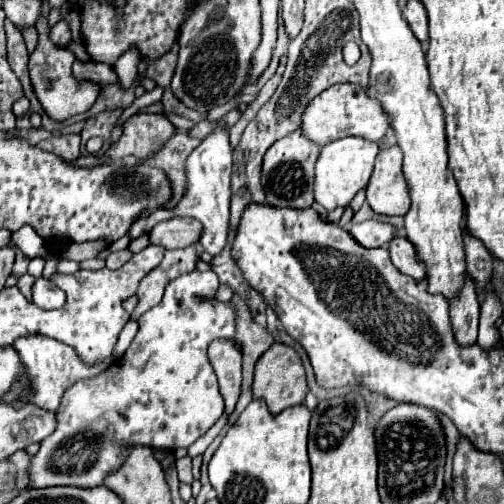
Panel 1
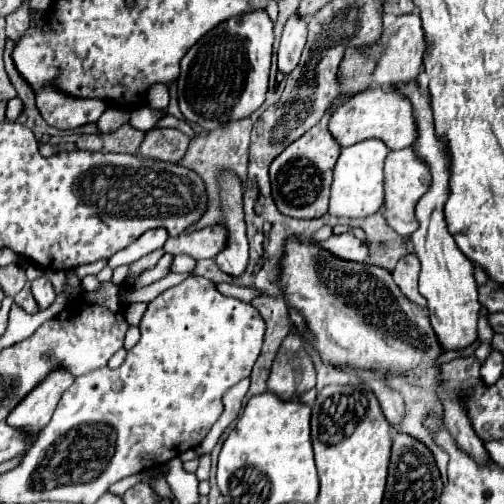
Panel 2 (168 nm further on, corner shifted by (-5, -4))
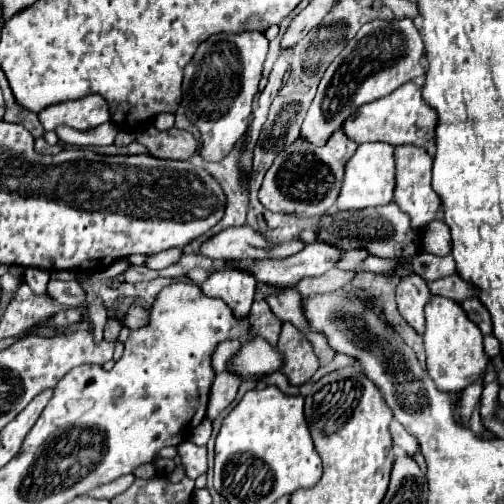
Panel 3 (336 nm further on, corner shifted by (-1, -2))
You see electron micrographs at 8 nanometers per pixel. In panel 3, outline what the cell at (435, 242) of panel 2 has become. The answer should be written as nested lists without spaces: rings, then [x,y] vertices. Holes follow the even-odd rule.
[[[432,294],[426,304],[426,332],[422,334],[426,348],[426,364],[428,376],[436,382],[442,392],[458,392],[468,384],[478,380],[480,374],[486,372],[488,356],[482,346],[482,332],[478,326],[466,316],[460,302],[452,298],[442,298]]]

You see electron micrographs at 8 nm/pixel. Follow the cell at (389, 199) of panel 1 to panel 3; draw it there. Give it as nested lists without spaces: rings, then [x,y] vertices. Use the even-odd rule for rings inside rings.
[[[398,146],[394,150],[396,160],[396,188],[394,188],[394,202],[398,208],[410,216],[412,230],[424,228],[430,220],[434,220],[436,210],[440,208],[438,194],[434,194],[430,186],[430,174],[432,174],[432,156],[420,148],[420,146]]]

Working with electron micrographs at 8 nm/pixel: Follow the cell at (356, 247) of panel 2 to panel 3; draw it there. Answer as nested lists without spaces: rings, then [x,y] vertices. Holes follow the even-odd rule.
[[[312,242],[302,252],[278,260],[260,262],[236,262],[238,268],[250,270],[258,282],[272,286],[294,286],[306,276],[320,276],[340,262],[344,250],[326,242]]]

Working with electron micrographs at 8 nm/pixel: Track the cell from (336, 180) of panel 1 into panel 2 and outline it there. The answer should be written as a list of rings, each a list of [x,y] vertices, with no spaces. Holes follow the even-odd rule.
[[[364,140],[342,150],[342,156],[338,158],[334,166],[334,182],[332,182],[332,198],[330,198],[332,216],[362,218],[384,208],[386,154],[388,154],[388,148],[382,140]]]

